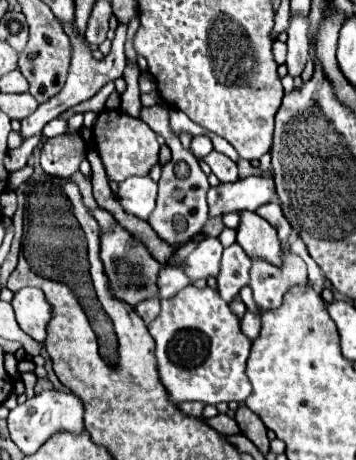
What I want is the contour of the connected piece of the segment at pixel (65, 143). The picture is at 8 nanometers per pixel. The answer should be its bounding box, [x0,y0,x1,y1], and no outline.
[40,132,86,178]

